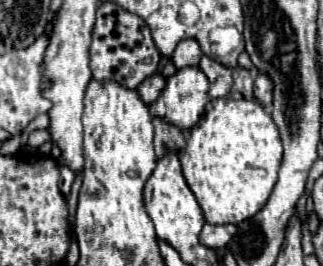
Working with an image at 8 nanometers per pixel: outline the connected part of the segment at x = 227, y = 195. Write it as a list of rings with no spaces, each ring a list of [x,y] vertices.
[[[210,99],[202,119],[196,123],[196,127],[190,129],[186,149],[180,153],[184,179],[192,189],[206,223],[210,225],[226,225],[226,223],[238,225],[244,219],[256,215],[264,207],[276,183],[280,161],[282,161],[282,143],[272,117],[260,107],[258,101],[246,101],[246,99]]]

